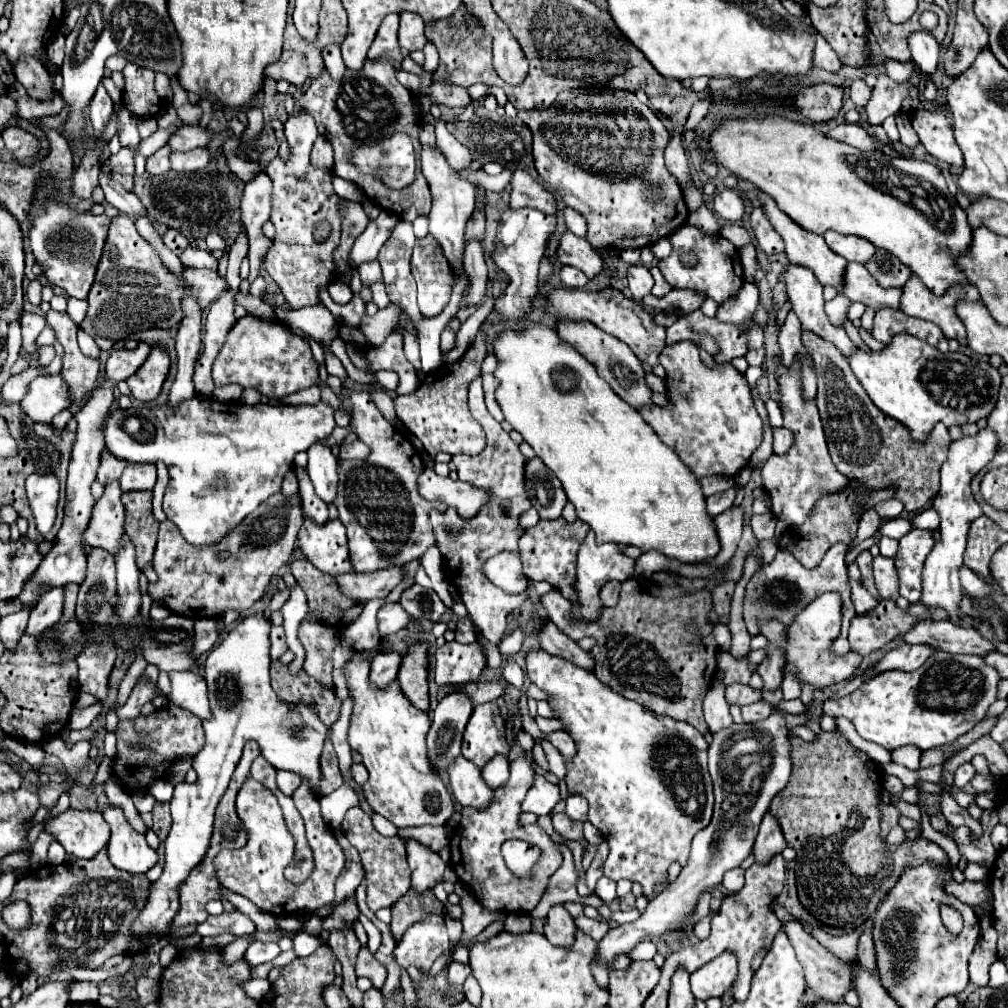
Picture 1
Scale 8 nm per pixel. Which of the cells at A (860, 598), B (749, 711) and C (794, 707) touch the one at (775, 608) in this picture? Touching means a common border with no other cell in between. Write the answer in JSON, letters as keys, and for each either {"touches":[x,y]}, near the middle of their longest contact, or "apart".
{"A":{"touches":[850,590]},"B":"apart","C":"apart"}

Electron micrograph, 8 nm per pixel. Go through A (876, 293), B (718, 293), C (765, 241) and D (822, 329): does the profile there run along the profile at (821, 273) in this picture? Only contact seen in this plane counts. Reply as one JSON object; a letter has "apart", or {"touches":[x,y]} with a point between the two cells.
{"A":{"touches":[843,277]},"B":"apart","C":{"touches":[773,227]},"D":{"touches":[809,270]}}

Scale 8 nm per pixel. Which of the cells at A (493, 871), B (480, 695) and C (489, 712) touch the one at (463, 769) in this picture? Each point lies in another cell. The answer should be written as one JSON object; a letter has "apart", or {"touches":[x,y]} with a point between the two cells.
{"A":{"touches":[484,806]},"B":"apart","C":{"touches":[469,760]}}

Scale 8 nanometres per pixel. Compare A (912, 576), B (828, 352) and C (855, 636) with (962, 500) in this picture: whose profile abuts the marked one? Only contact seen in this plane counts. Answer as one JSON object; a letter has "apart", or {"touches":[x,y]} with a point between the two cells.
{"A":{"touches":[922,569]},"B":{"touches":[940,473]},"C":{"touches":[934,608]}}

